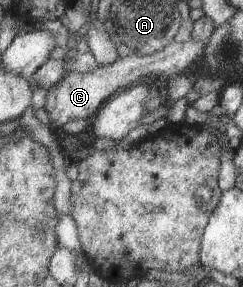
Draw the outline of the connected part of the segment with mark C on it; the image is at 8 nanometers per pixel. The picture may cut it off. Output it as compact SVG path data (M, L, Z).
M193 36L186 42L172 41L163 49L151 55L128 55L120 57L111 65L91 70L90 72L67 72L52 88L49 88L44 108L48 112L50 126L62 128L68 121L74 119L92 120L99 108L112 96L136 84L144 76L159 76L161 79L182 74L188 70L194 60L203 57L207 41L200 41Z

